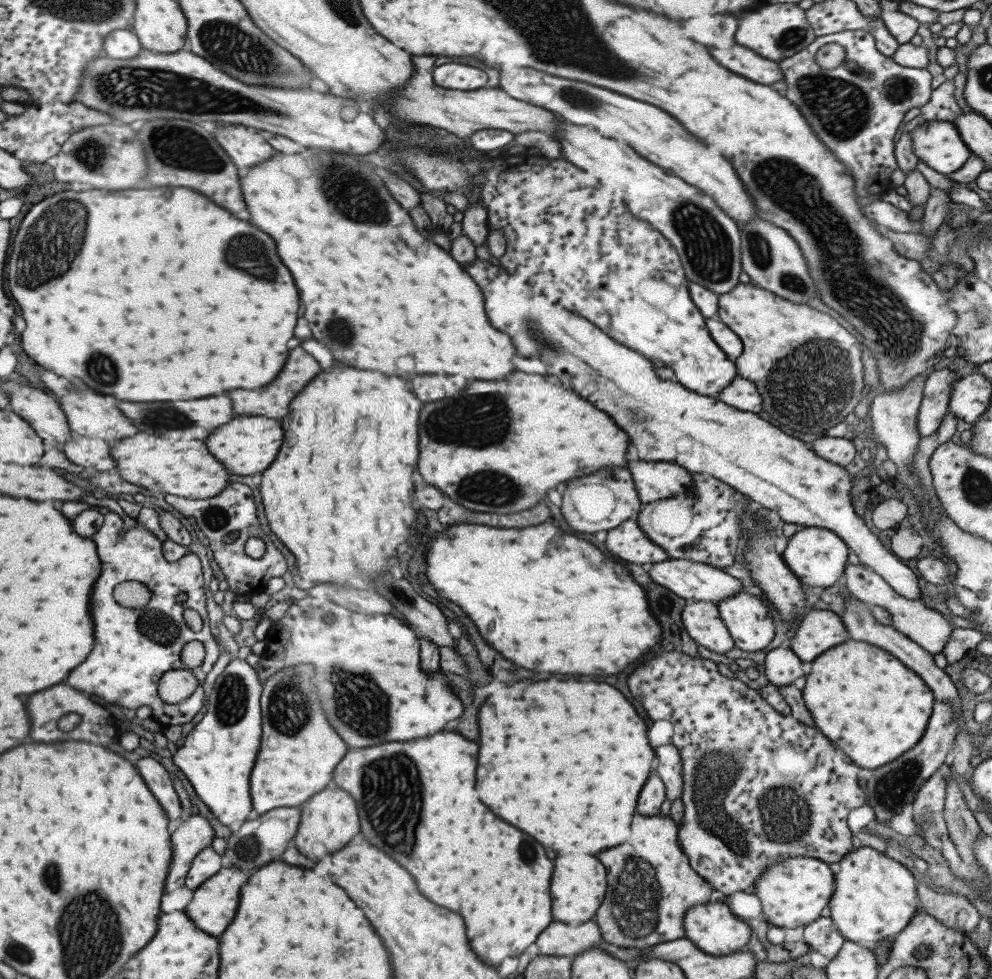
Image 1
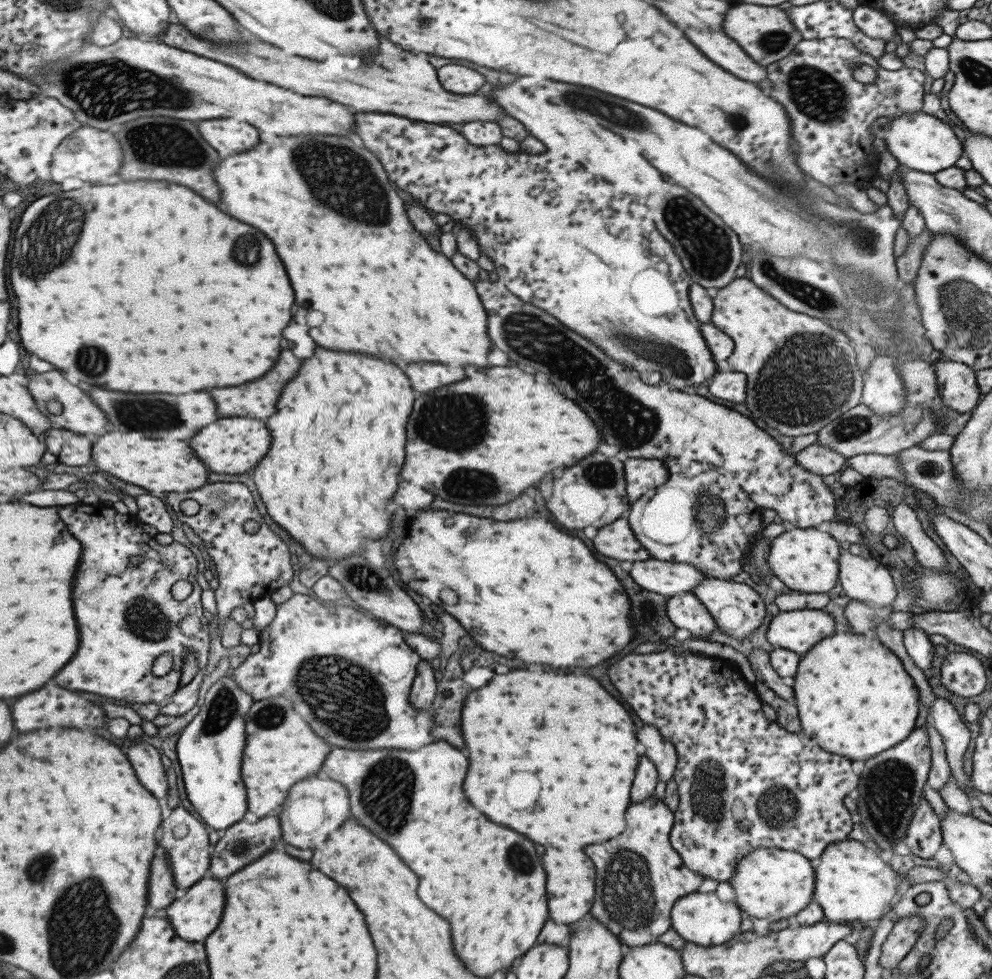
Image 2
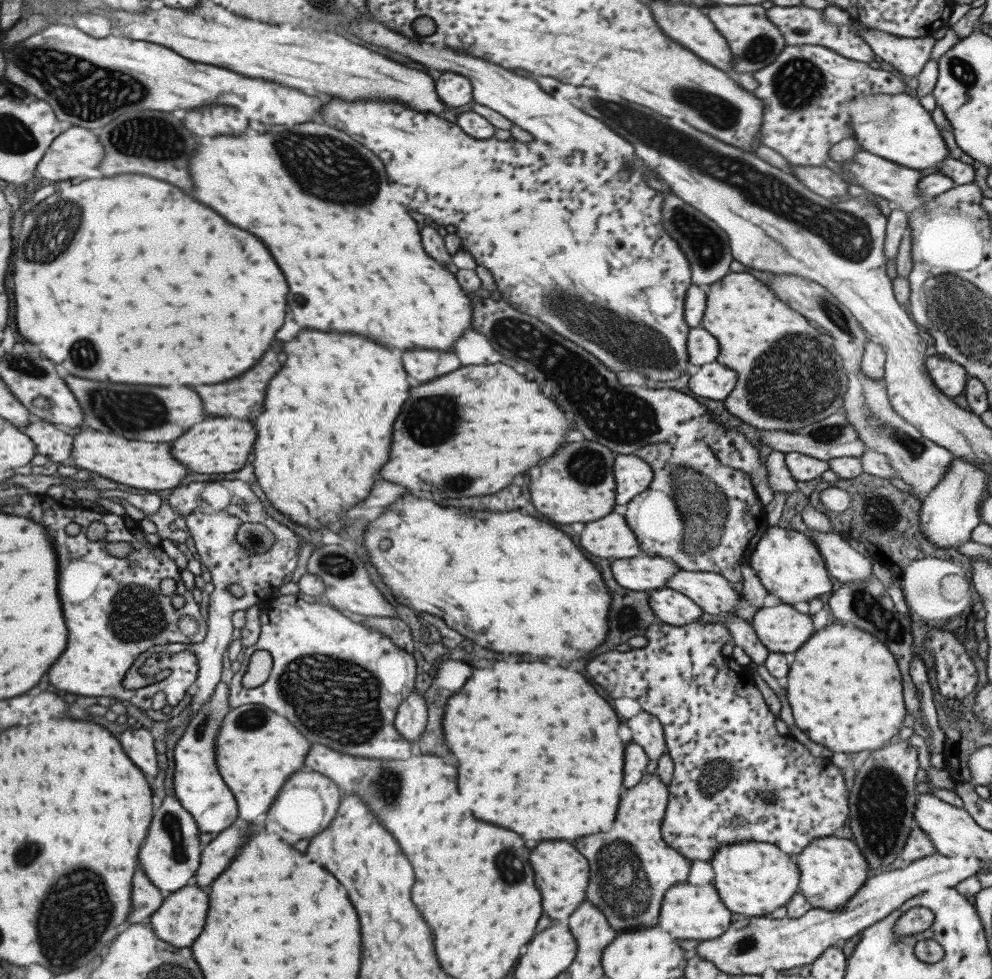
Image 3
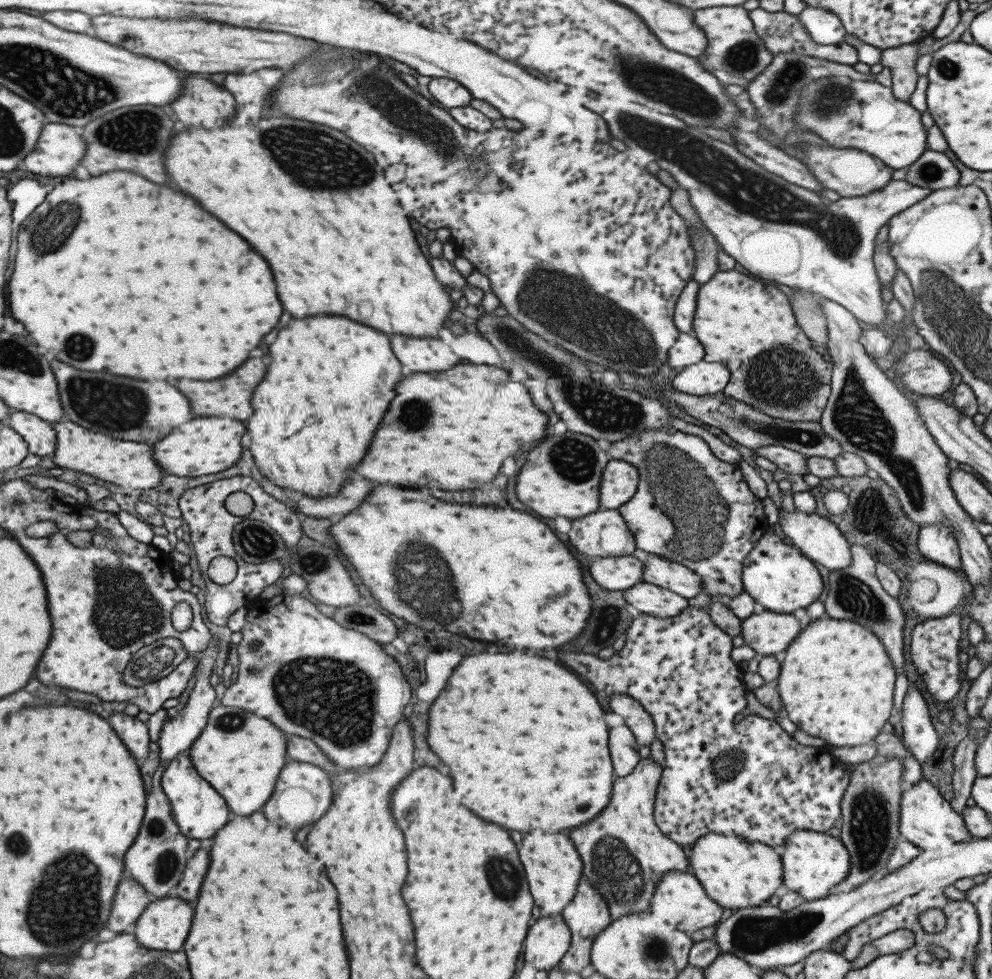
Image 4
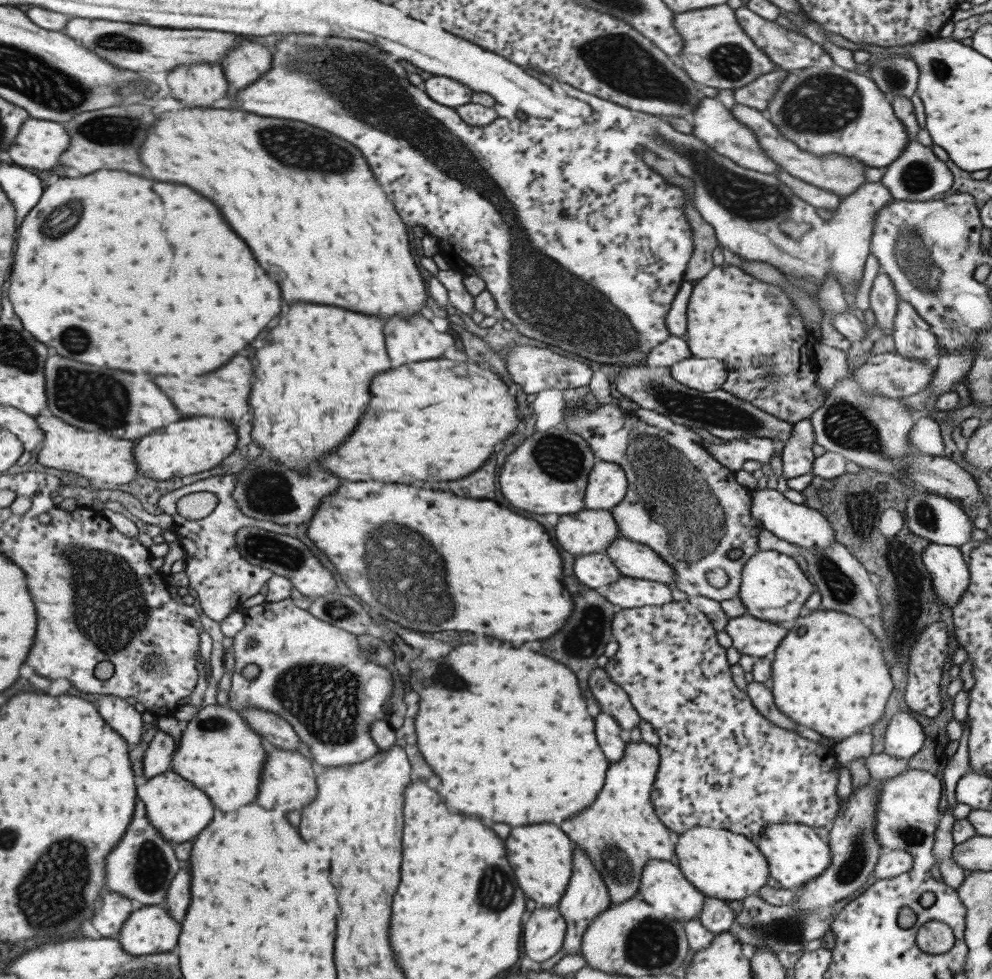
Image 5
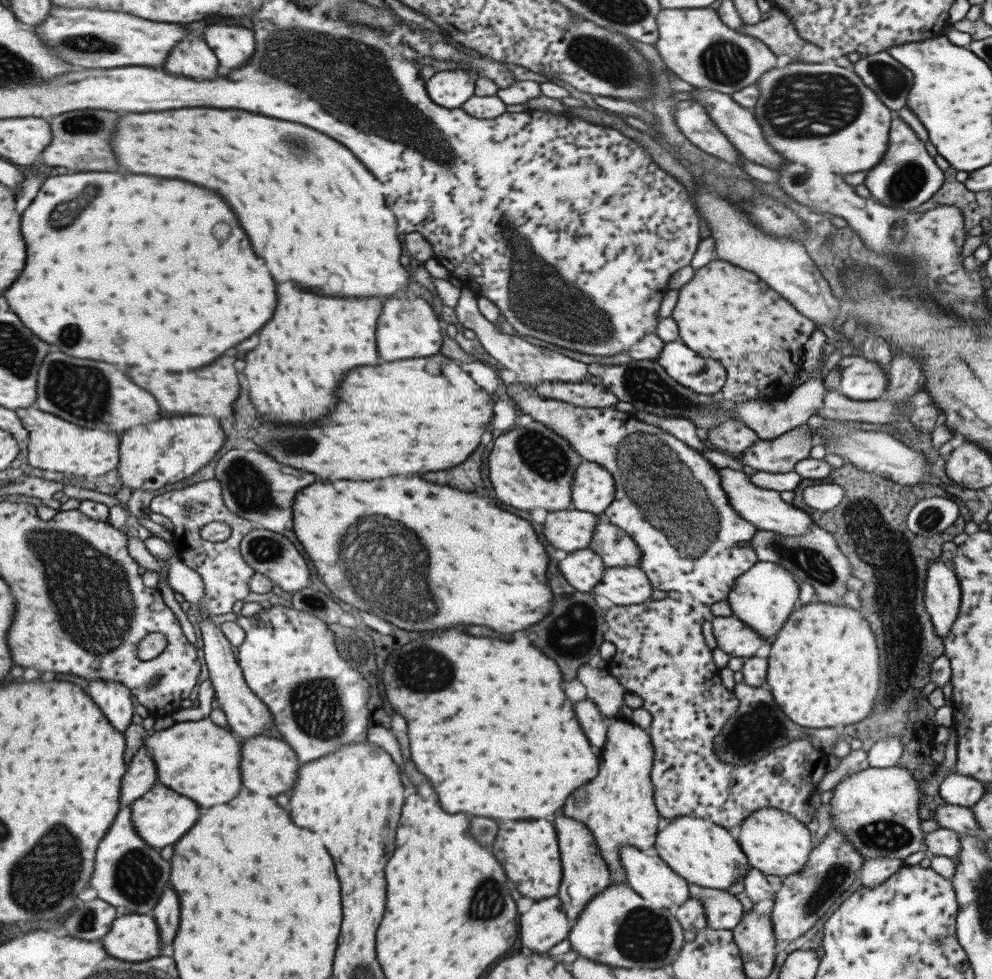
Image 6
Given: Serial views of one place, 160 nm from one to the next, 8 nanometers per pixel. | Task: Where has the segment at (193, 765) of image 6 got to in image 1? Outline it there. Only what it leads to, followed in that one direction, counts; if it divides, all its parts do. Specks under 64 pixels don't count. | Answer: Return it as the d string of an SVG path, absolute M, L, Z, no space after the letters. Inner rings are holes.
M297 666L295 670L281 670L275 676L269 676L262 684L259 704L261 711L261 738L259 752L255 757L249 776L249 794L251 806L257 814L262 815L272 808L297 807L309 796L321 790L331 778L333 769L349 748L333 734L323 712L319 710L313 686L311 686L311 668Z

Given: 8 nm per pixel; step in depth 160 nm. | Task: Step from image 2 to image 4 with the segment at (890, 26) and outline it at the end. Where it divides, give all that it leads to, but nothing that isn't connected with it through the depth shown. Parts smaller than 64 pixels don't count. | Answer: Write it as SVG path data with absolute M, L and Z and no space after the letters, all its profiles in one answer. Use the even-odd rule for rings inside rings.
M917 42L880 50L879 63L890 69L891 92L897 100L905 100L911 96L916 85L917 76L913 70L917 58Z

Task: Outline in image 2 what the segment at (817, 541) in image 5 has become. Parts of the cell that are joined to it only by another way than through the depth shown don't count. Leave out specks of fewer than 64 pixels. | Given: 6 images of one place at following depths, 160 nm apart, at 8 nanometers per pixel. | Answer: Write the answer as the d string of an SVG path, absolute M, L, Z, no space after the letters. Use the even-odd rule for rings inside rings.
M840 551L838 558L838 581L849 598L884 607L895 598L895 589L887 569L875 559Z

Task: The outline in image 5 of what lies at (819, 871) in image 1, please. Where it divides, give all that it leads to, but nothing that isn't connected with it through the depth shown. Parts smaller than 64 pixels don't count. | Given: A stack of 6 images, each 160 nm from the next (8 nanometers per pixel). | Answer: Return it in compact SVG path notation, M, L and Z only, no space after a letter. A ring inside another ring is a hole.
M705 825L692 826L685 832L677 834L673 851L675 851L674 859L681 874L704 896L729 902L756 894L757 889L766 886L765 880L768 877L766 858L759 853L755 841L743 835L736 835L725 829Z

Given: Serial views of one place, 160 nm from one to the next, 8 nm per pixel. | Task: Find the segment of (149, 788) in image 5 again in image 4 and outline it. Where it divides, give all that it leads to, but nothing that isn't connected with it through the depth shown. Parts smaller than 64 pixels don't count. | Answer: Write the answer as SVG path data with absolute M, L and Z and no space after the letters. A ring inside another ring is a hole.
M183 752L180 756L173 757L165 767L160 769L159 785L168 800L172 818L176 822L178 831L188 839L196 838L207 842L227 822L225 802L219 793L207 781L201 779L190 763L189 754Z

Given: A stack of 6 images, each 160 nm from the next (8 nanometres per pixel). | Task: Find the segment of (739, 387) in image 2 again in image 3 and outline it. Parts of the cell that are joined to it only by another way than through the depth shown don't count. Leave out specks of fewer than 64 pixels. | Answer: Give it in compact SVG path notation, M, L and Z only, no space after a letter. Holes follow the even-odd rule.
M719 364L703 365L687 380L687 390L694 396L709 398L709 400L723 400L732 391L736 383L737 373Z

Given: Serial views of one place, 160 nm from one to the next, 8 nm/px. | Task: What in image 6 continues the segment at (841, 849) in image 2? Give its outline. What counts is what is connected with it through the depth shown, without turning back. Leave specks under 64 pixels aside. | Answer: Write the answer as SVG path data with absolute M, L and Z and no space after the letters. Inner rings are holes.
M763 807L750 812L741 819L733 837L739 844L741 853L745 855L749 866L764 875L789 876L797 872L807 862L811 852L811 838L805 824L792 814L773 807Z

